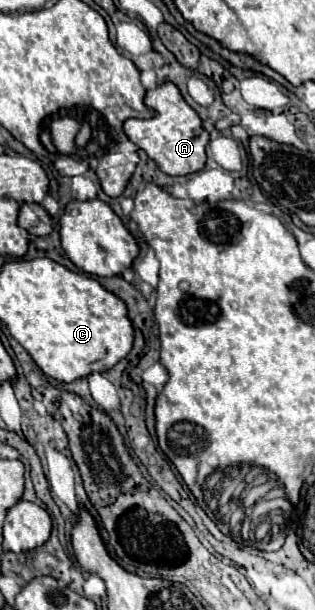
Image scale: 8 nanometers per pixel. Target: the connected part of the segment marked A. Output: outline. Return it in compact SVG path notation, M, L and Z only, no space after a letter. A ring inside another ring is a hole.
M171 82L157 86L145 94L145 104L153 108L155 116L149 120L125 120L123 130L133 144L147 152L147 156L169 176L185 176L205 166L205 146L209 134L201 126L197 112L183 100L179 88Z

